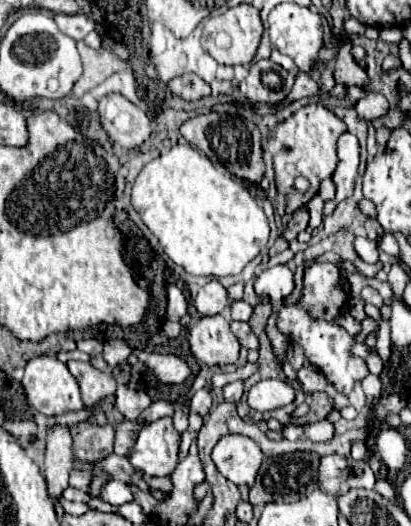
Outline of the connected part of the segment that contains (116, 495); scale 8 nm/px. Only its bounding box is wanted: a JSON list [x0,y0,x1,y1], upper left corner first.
[100,480,132,506]

